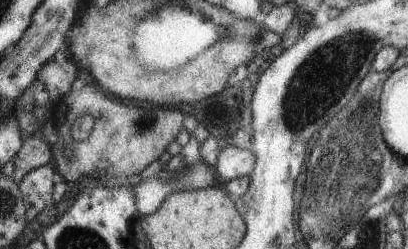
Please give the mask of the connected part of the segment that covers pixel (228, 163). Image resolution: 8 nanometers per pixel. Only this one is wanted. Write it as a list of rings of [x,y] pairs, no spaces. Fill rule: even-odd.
[[[226,146],[219,151],[212,167],[223,183],[237,177],[249,177],[254,169],[254,153],[250,147]]]

